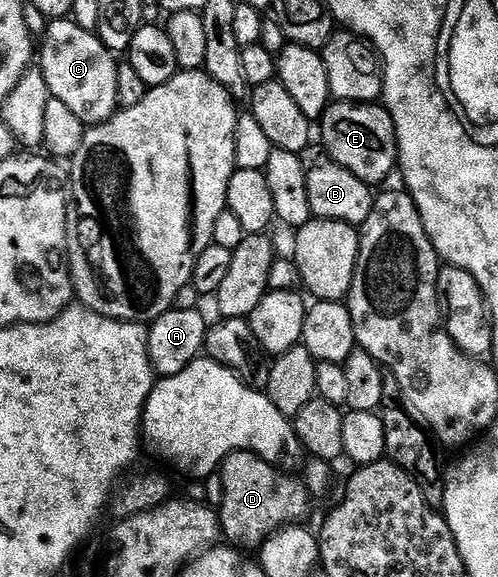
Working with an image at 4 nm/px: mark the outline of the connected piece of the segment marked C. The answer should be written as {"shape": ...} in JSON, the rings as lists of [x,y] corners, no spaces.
{"shape":[[[71,18],[52,19],[41,37],[41,43],[43,48],[41,44],[37,67],[42,72],[52,97],[65,102],[65,106],[69,106],[69,110],[73,110],[73,114],[81,118],[84,126],[106,124],[119,108],[119,64],[116,53],[110,52],[95,32],[87,32]]]}

